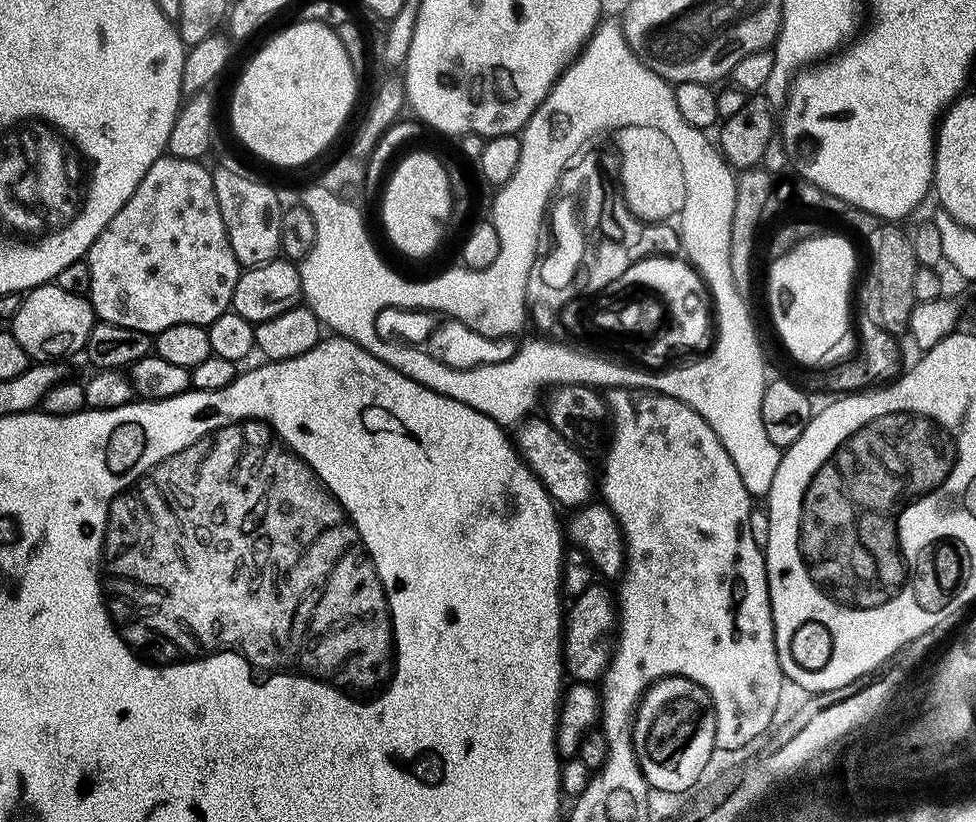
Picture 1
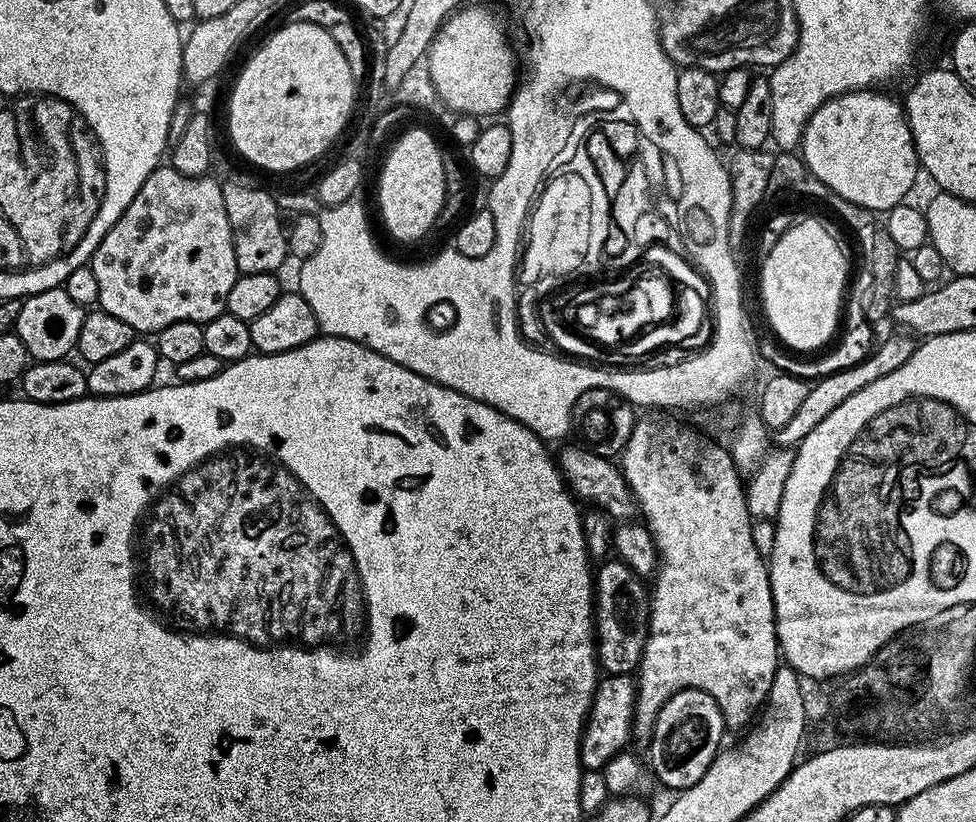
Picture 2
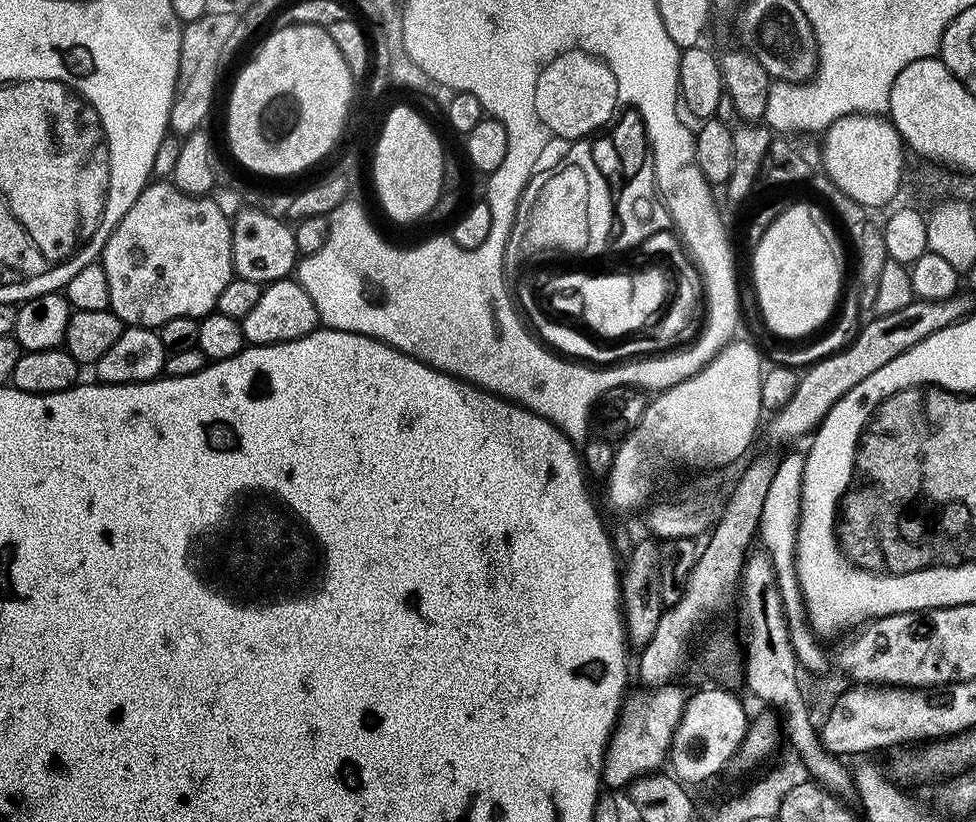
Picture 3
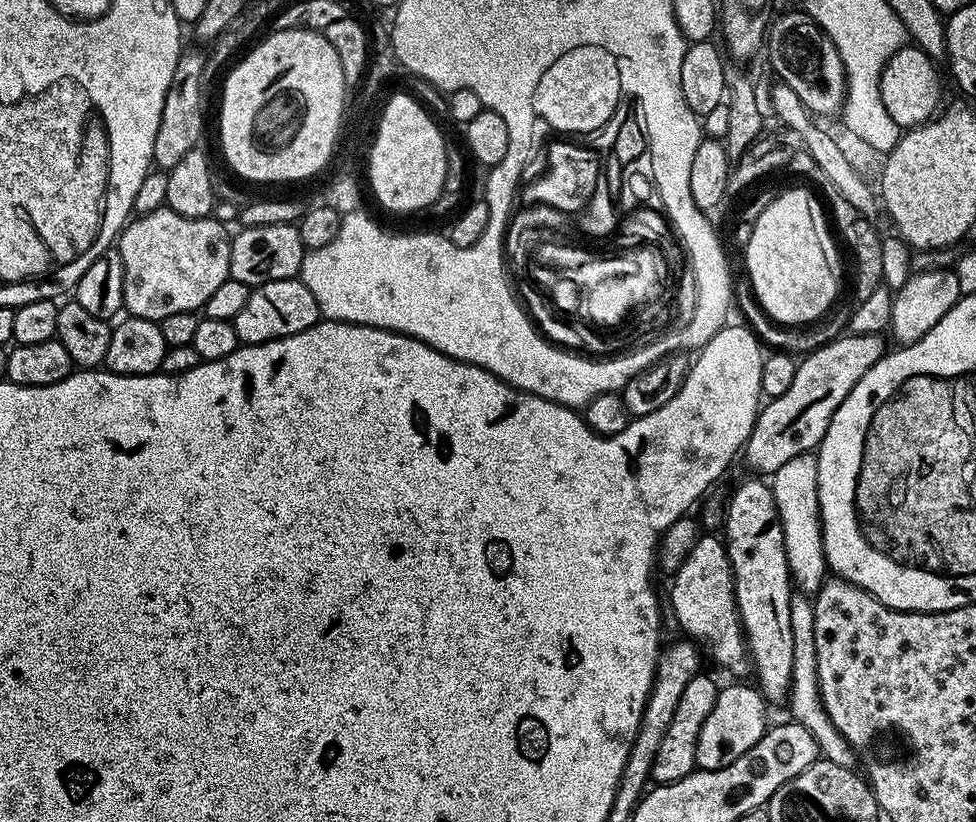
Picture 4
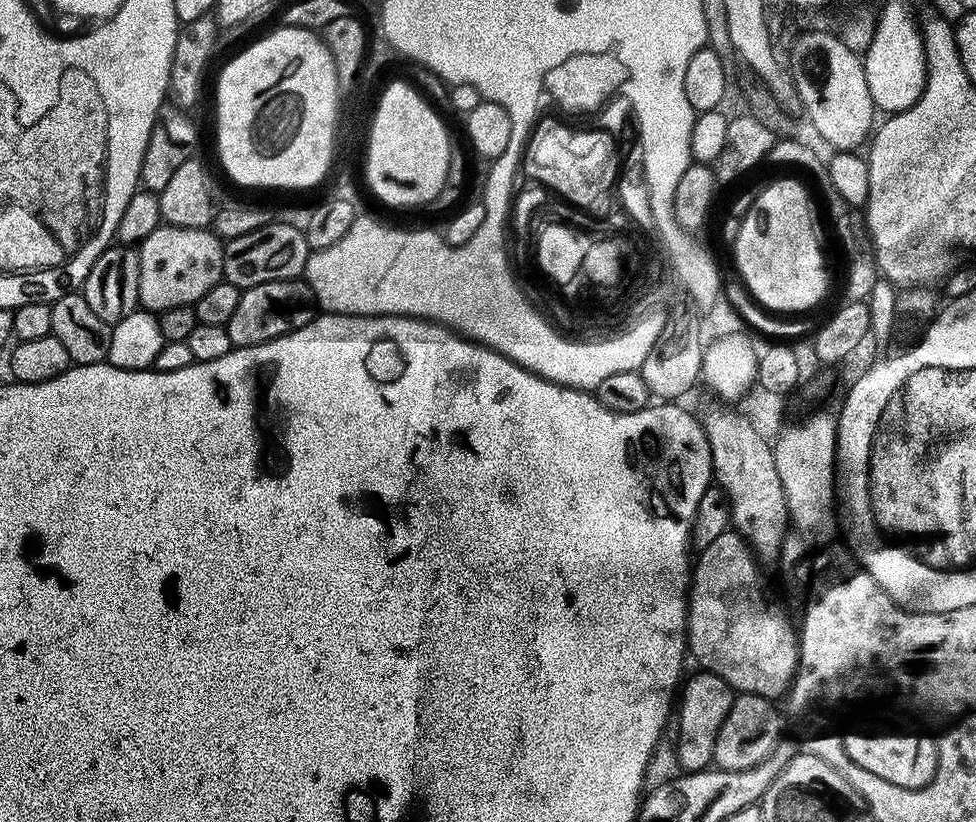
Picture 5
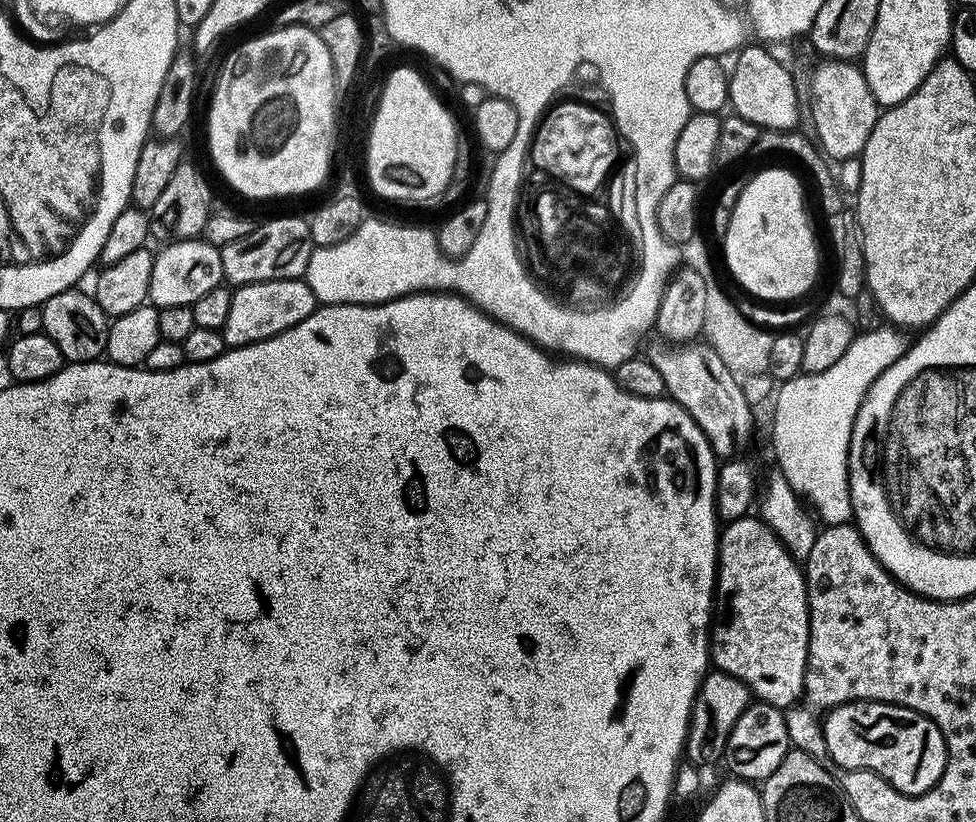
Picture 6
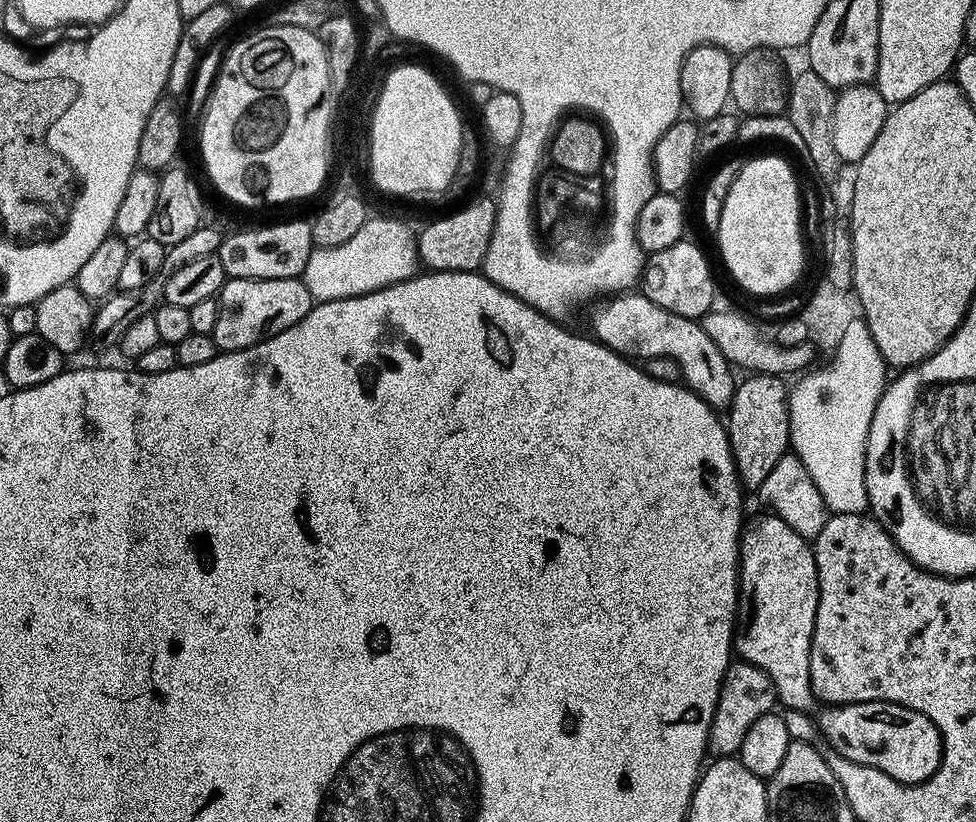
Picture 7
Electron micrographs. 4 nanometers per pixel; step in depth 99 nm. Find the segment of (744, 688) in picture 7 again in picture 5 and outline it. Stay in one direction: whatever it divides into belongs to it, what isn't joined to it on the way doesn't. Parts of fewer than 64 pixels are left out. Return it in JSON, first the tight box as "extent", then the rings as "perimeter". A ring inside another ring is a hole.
{"extent":[675,671,737,773],"perimeter":[[[697,671],[697,676],[689,675],[678,696],[678,716],[680,712],[680,737],[675,737],[678,764],[685,773],[711,769],[714,764],[714,742],[718,742],[718,730],[730,714],[730,706],[736,701],[737,693],[733,692],[718,674]]]}

